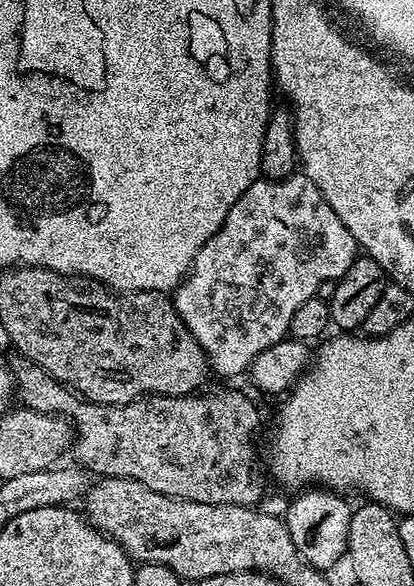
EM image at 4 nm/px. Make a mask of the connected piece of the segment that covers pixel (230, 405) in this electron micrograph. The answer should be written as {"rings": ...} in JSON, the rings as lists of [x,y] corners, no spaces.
{"rings":[[[29,366],[28,401],[26,407],[42,414],[63,416],[74,428],[75,462],[93,476],[105,479],[133,479],[154,493],[175,499],[198,501],[202,505],[259,504],[264,491],[260,463],[256,460],[256,430],[260,427],[260,411],[248,395],[240,391],[216,391],[213,395],[149,395],[133,403],[106,405],[89,403],[59,383],[46,369]]]}

